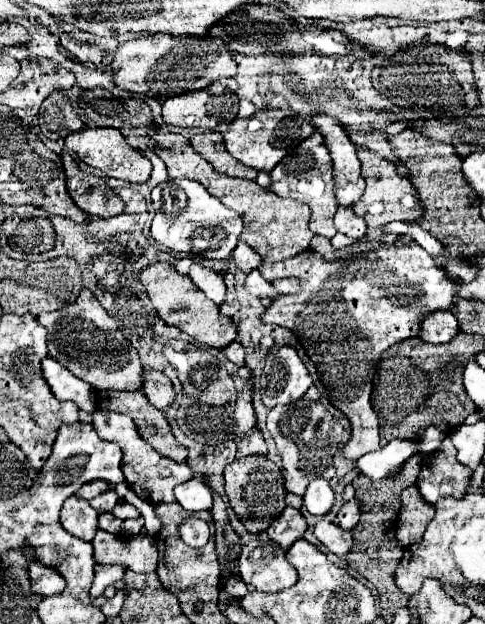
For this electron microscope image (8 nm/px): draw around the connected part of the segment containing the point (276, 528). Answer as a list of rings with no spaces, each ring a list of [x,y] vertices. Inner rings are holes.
[[[287,506],[277,520],[271,522],[267,534],[273,542],[277,542],[283,550],[289,550],[297,538],[303,538],[303,532],[307,530],[307,522],[303,514],[291,506]]]

